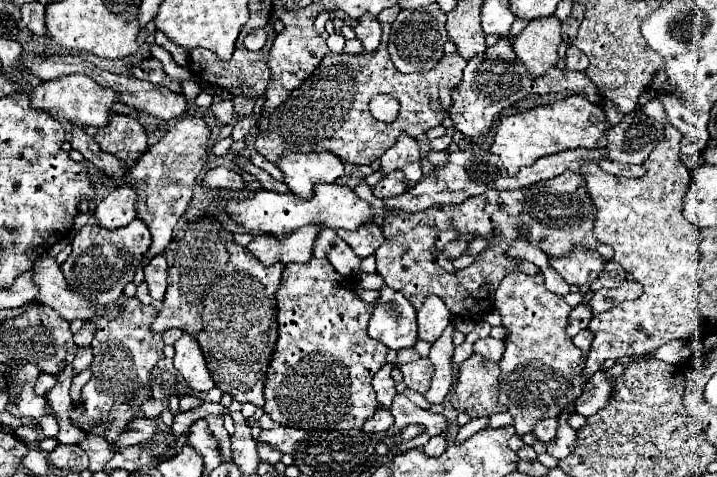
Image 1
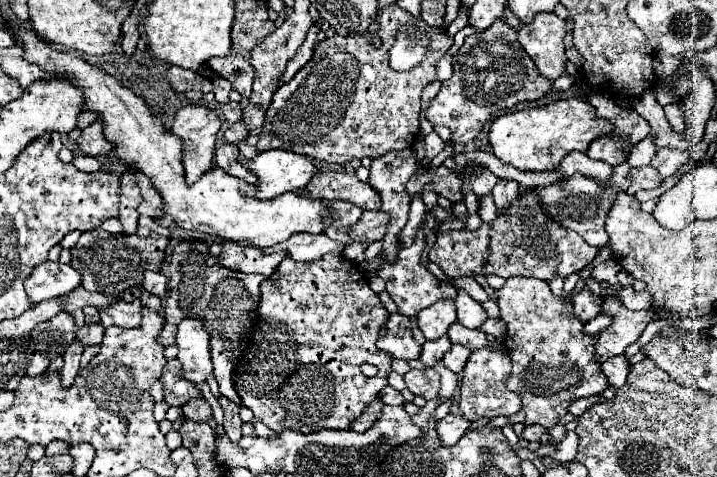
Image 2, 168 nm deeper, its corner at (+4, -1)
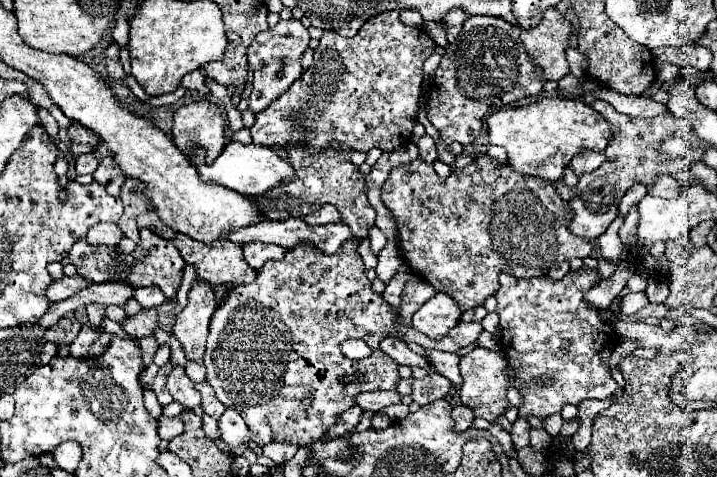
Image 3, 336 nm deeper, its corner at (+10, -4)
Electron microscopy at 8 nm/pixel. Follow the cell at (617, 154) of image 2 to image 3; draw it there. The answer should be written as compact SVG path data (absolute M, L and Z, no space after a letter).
M580 152L572 158L570 168L574 170L576 176L582 176L584 172L596 170L600 164L604 164L604 154L602 152Z

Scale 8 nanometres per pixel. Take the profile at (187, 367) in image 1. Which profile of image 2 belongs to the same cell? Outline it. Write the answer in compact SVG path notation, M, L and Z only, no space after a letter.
M184 319L178 325L178 361L182 365L182 377L194 387L202 387L212 375L208 333L198 319Z

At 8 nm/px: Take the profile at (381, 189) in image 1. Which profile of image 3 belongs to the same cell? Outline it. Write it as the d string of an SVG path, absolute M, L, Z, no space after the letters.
M286 144L284 146L288 154L288 164L292 164L296 172L296 180L292 184L284 184L280 188L272 188L272 192L266 192L264 196L252 196L250 200L256 204L260 214L266 220L288 220L288 218L304 218L306 214L318 210L324 204L332 204L342 214L342 222L352 228L352 234L362 240L368 236L370 228L374 226L376 212L368 204L366 198L366 186L364 186L364 174L350 162L350 158L342 158L348 152L346 150L324 150L324 152L312 152L312 148L304 144Z

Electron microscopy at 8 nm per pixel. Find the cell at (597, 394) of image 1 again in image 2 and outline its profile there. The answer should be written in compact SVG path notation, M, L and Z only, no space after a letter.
M612 357L610 361L602 363L602 371L608 377L610 387L620 389L626 383L626 375L630 371L630 363L624 357Z

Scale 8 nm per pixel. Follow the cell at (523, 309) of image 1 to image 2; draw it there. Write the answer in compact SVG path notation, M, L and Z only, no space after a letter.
M508 277L504 287L496 289L500 319L506 323L506 351L512 359L512 373L506 387L522 399L526 413L524 425L542 425L552 429L568 413L572 401L598 395L608 387L600 363L592 361L596 337L586 337L584 325L572 313L568 297L552 295L546 281L534 277Z

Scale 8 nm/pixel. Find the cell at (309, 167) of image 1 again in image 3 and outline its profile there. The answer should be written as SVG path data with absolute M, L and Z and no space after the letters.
M230 142L224 152L212 162L206 164L204 160L204 150L198 148L196 152L190 154L190 162L196 166L196 170L200 172L200 178L204 182L216 182L222 184L234 192L246 194L246 196L260 196L266 190L280 186L280 184L288 184L294 180L294 170L292 166L276 156L276 152L272 148L266 146L256 146L256 144L240 144L240 142Z

